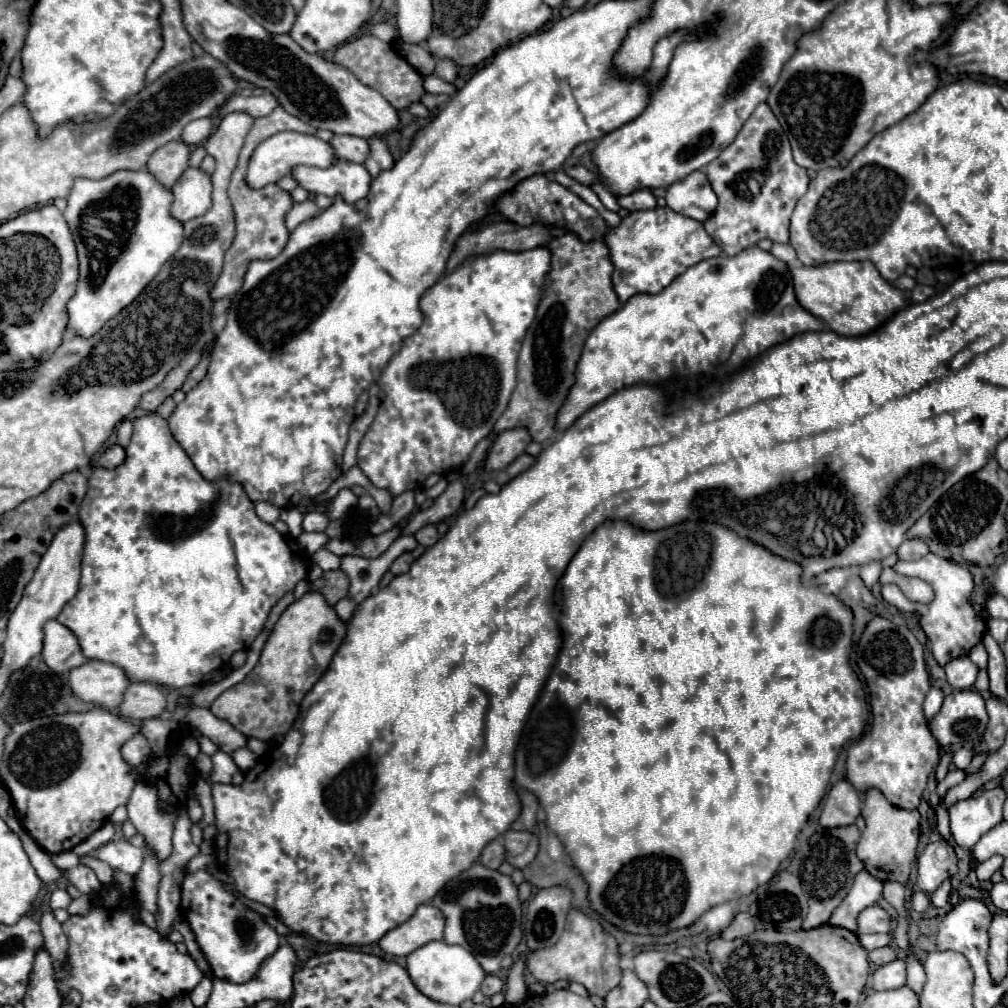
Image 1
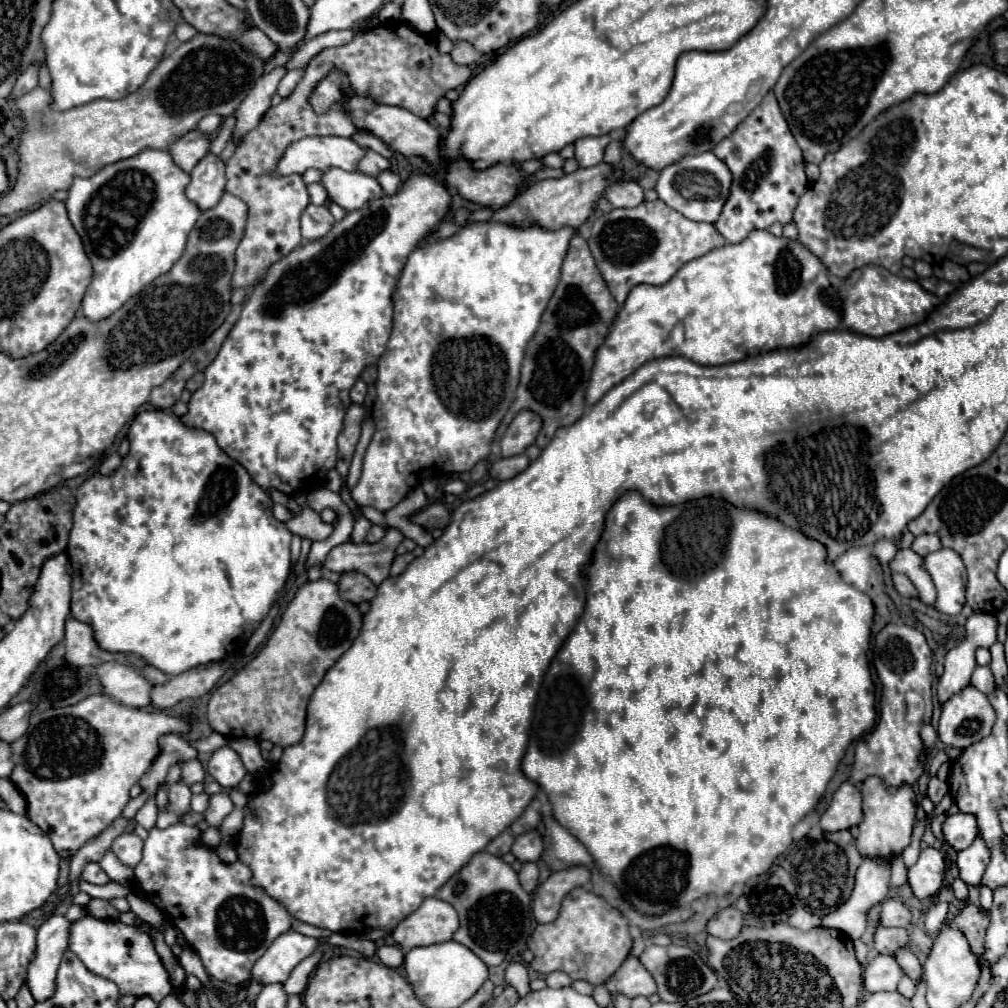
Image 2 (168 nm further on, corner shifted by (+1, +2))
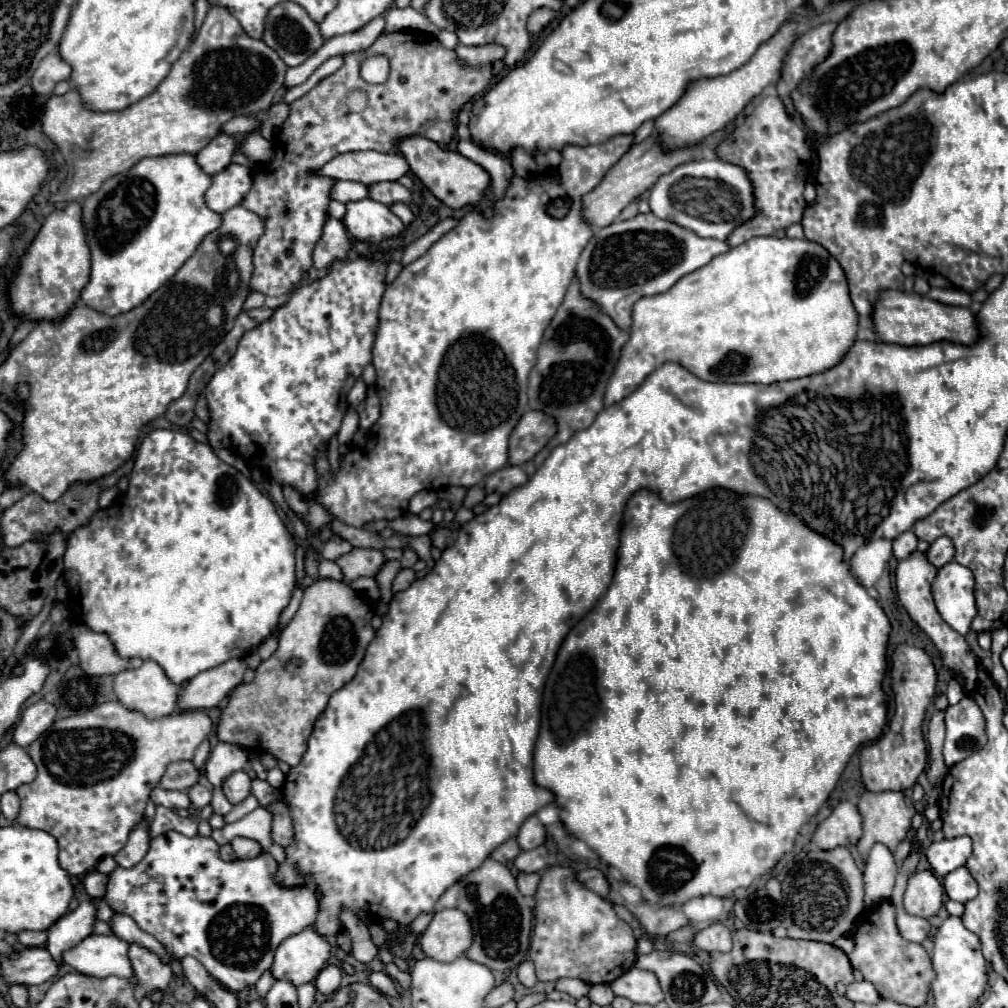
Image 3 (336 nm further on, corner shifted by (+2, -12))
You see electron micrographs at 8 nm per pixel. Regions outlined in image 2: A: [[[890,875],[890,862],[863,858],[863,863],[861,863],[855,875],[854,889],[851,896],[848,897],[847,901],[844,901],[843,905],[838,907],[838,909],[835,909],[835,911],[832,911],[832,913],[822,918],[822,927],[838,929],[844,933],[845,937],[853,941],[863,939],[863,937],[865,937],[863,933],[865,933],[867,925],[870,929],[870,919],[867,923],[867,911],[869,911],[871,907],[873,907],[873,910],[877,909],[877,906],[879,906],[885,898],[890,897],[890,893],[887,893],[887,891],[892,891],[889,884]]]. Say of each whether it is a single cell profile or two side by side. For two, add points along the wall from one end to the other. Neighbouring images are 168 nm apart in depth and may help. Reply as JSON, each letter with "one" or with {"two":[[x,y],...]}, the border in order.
{"A":"one"}

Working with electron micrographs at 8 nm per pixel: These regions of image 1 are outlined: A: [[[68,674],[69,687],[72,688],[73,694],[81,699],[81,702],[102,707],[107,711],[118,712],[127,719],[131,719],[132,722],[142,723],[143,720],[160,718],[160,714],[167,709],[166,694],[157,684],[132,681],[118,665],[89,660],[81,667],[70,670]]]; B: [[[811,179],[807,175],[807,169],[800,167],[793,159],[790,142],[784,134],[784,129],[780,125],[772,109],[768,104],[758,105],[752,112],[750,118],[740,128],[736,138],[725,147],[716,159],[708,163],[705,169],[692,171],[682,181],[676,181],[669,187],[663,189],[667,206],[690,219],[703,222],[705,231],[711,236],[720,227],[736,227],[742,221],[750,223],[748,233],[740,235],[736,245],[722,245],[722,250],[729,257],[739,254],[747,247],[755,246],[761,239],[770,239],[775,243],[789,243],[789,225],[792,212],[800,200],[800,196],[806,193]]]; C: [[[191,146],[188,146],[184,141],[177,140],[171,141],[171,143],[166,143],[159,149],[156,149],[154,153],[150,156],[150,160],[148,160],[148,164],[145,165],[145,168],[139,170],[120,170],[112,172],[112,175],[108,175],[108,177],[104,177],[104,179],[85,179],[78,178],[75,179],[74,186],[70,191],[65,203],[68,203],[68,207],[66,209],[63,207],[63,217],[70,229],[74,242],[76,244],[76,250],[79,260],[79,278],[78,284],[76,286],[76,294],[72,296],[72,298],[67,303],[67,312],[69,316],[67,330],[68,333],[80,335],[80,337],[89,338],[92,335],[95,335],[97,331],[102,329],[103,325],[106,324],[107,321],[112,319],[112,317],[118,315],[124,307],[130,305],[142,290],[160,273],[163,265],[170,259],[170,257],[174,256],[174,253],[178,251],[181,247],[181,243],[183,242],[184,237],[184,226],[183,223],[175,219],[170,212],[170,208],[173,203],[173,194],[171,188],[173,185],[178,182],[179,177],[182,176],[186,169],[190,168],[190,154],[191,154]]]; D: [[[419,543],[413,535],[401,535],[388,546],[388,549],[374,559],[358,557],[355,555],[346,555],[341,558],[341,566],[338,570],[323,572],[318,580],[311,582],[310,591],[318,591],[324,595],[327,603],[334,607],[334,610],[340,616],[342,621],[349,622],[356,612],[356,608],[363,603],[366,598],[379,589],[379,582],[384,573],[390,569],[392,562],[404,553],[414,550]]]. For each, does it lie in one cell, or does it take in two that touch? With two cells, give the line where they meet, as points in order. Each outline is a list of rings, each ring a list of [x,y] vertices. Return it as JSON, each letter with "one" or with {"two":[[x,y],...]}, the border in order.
{"A":{"two":[[132,681],[125,690],[118,711]]},"B":{"two":[[704,169],[717,202],[711,214],[702,221]]},"C":{"two":[[144,168],[157,178],[170,188]]},"D":{"two":[[339,567],[347,576],[349,587],[345,596],[333,606]]}}

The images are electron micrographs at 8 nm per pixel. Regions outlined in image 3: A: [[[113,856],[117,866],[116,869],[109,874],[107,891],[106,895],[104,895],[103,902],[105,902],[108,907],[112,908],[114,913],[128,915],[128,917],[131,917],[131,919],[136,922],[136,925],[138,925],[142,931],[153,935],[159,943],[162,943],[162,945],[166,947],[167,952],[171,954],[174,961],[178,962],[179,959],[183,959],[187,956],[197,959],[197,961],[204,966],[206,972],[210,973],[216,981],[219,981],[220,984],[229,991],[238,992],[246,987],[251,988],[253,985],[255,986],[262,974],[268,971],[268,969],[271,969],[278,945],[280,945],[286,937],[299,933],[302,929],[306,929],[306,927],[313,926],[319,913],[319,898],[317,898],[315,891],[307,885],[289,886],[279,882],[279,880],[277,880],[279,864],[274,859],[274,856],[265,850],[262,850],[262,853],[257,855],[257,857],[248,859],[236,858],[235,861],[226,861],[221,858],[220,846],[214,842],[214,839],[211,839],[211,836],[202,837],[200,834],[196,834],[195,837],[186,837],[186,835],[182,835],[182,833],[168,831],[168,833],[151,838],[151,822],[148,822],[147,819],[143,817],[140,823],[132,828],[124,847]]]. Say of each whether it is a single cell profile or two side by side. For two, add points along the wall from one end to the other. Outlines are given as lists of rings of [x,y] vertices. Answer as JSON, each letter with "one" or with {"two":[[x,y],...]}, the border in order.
{"A":{"two":[[151,838],[145,855],[140,860],[129,867],[117,866]]}}

